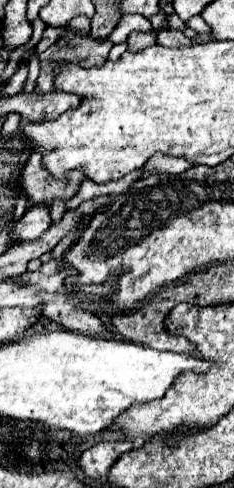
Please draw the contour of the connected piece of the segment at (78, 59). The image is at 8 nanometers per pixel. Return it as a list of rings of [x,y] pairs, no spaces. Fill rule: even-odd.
[[[73,30],[63,32],[63,36],[53,46],[49,46],[43,54],[39,54],[41,74],[37,78],[35,92],[51,92],[59,60],[69,60],[81,64],[83,68],[91,68],[103,64],[111,48],[113,42],[109,38],[93,38],[87,32],[73,32]]]

